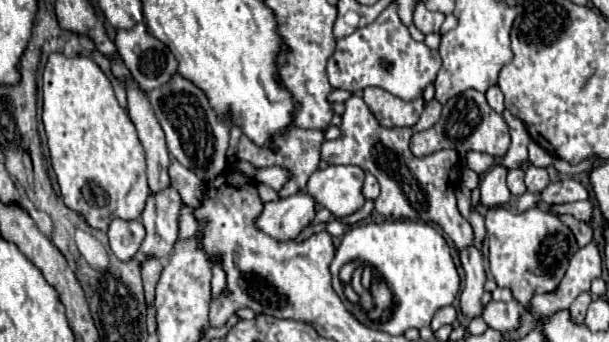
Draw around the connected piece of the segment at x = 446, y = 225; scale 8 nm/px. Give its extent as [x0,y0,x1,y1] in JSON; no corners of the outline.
[322,96,474,250]

